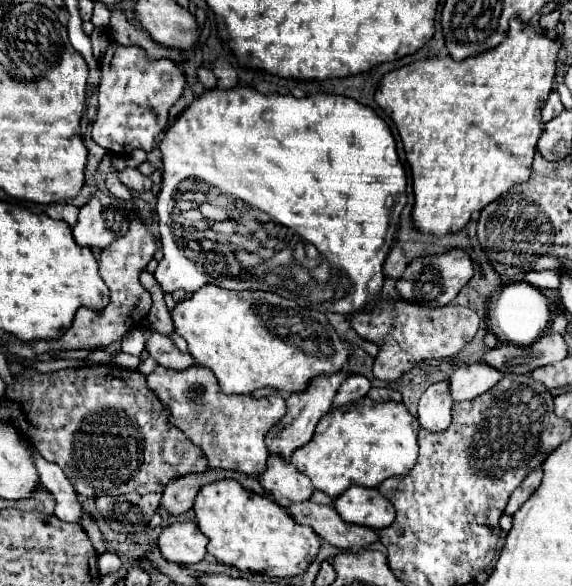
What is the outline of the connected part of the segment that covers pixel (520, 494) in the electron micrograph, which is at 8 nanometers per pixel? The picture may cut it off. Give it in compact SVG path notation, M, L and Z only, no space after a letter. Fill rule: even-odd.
M541 469L531 471L531 473L527 475L527 479L511 493L511 499L509 499L507 507L505 507L505 513L507 513L507 515L513 515L513 513L533 495L533 491L535 491L535 489L539 487L539 483L541 483L541 475L543 475Z

